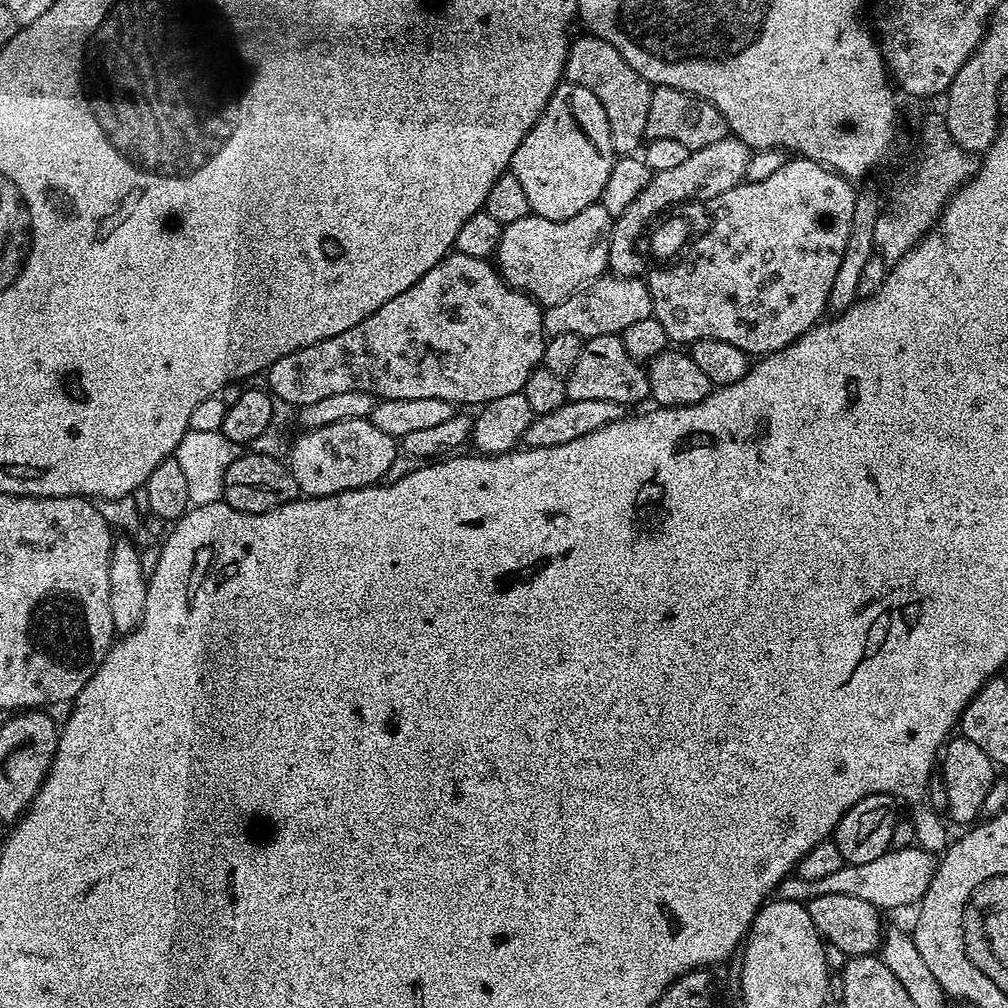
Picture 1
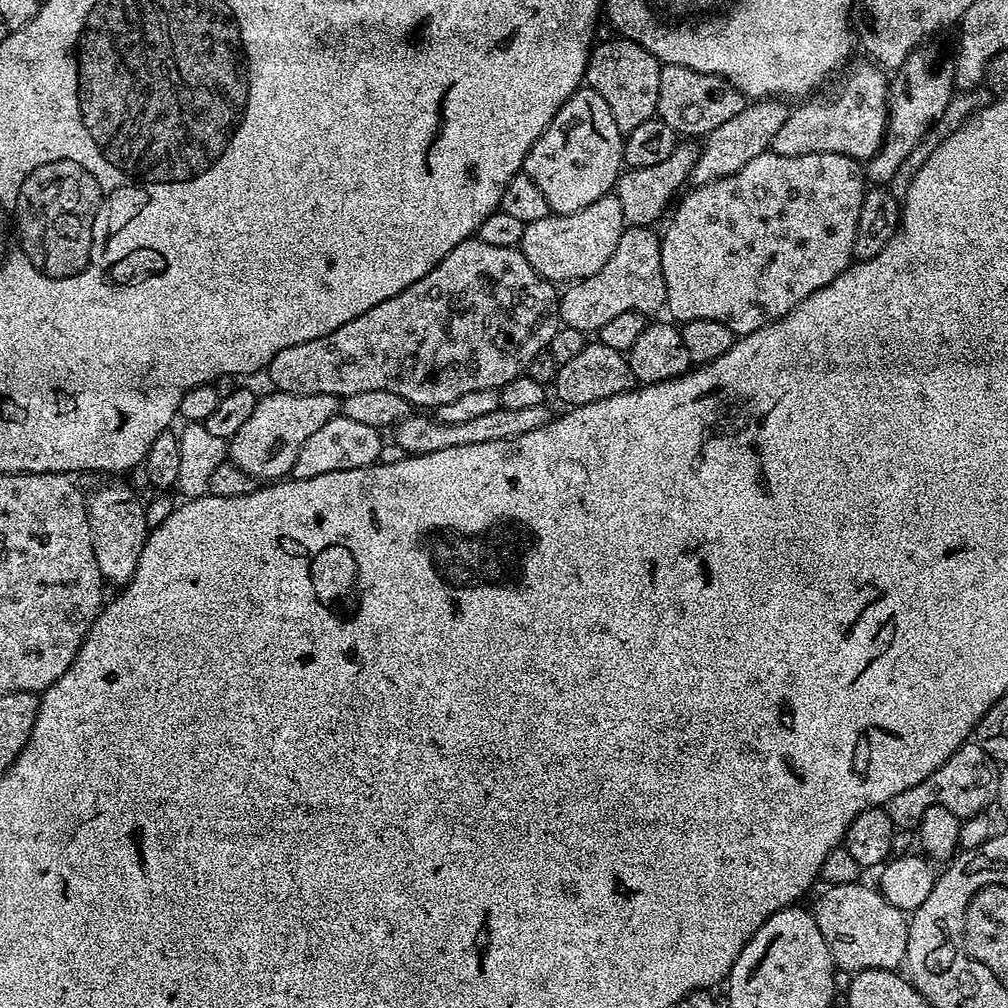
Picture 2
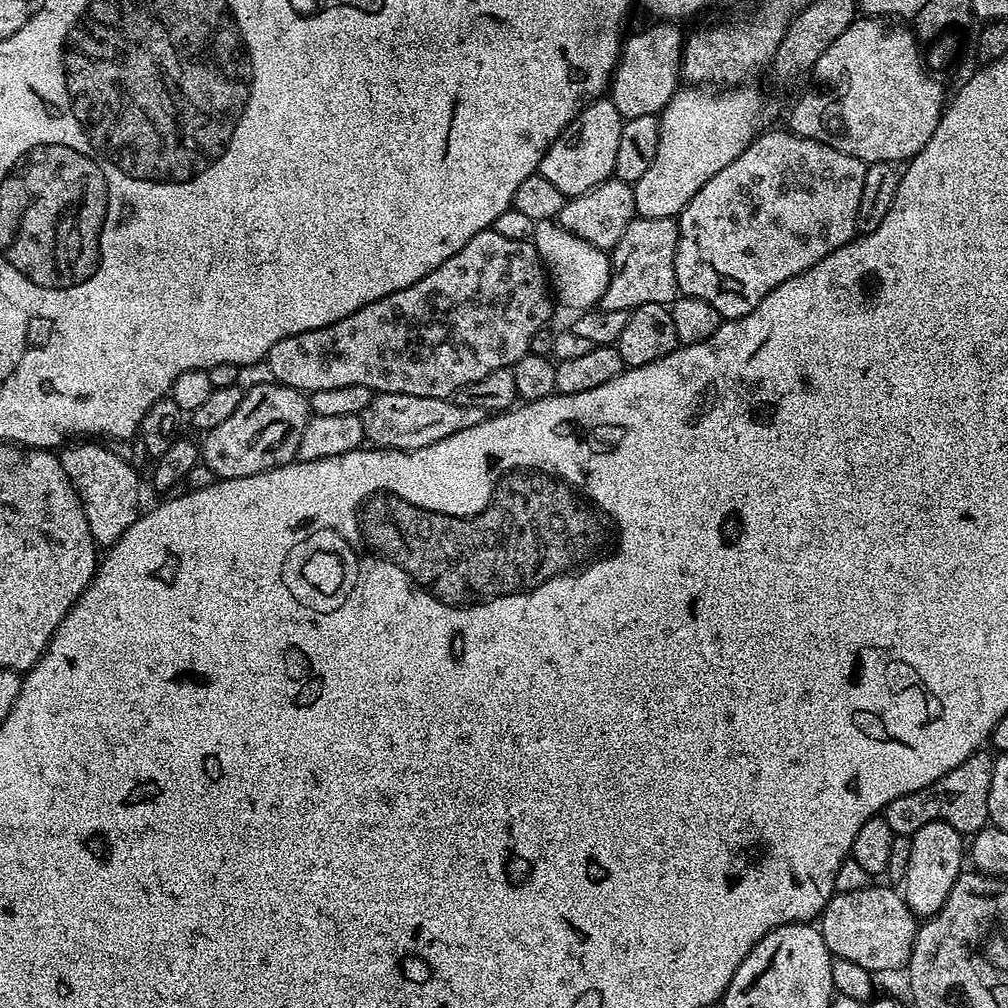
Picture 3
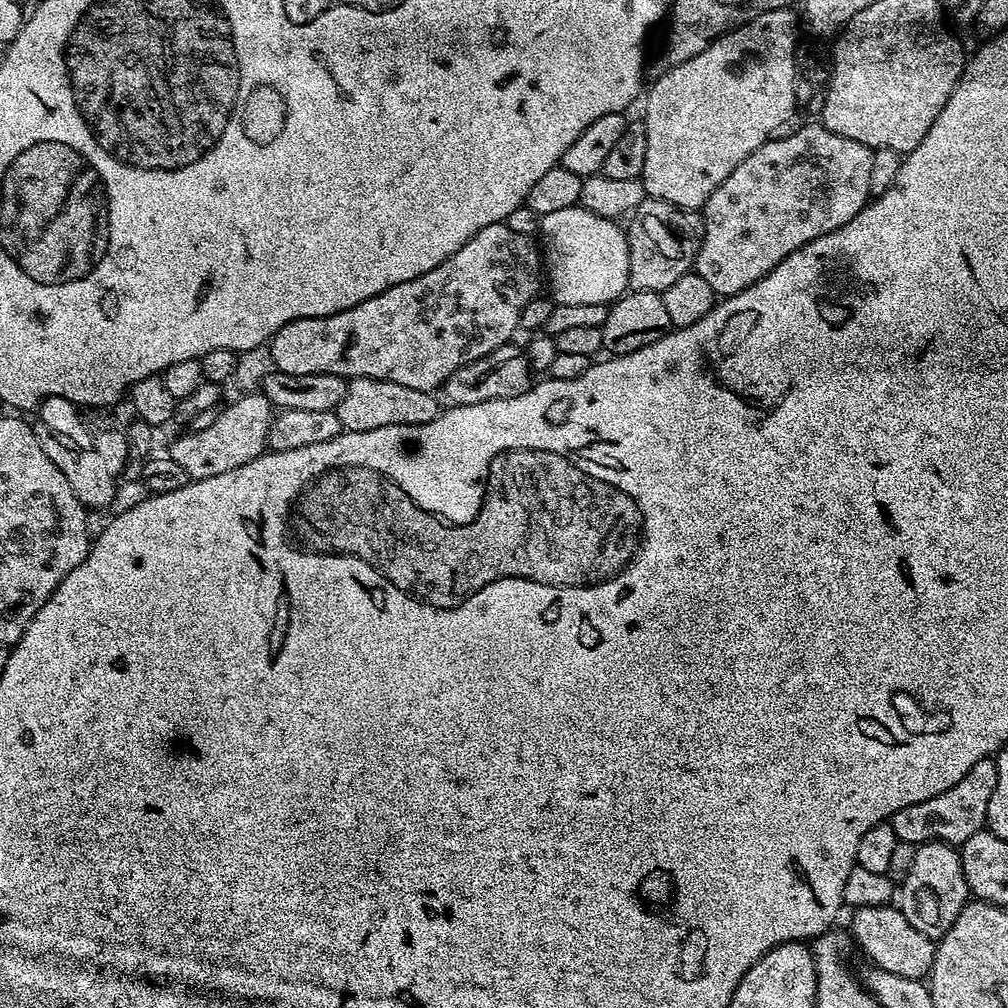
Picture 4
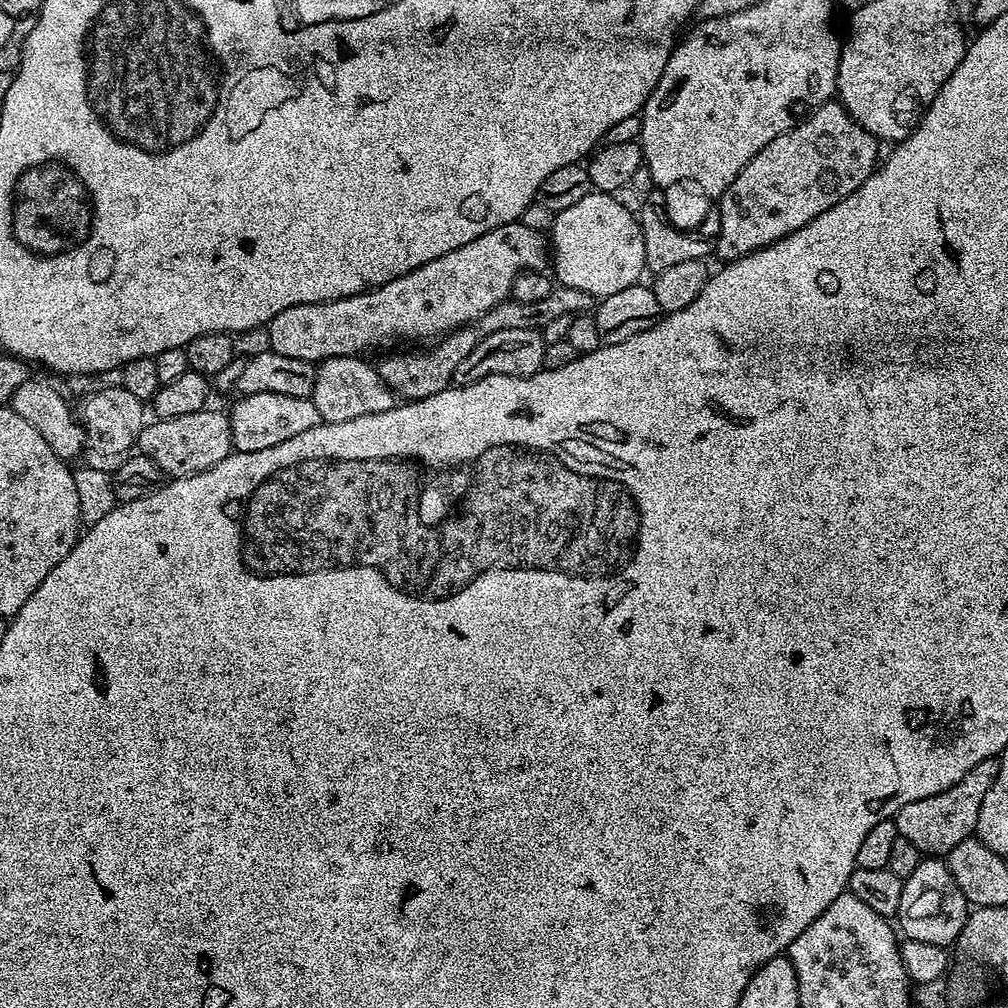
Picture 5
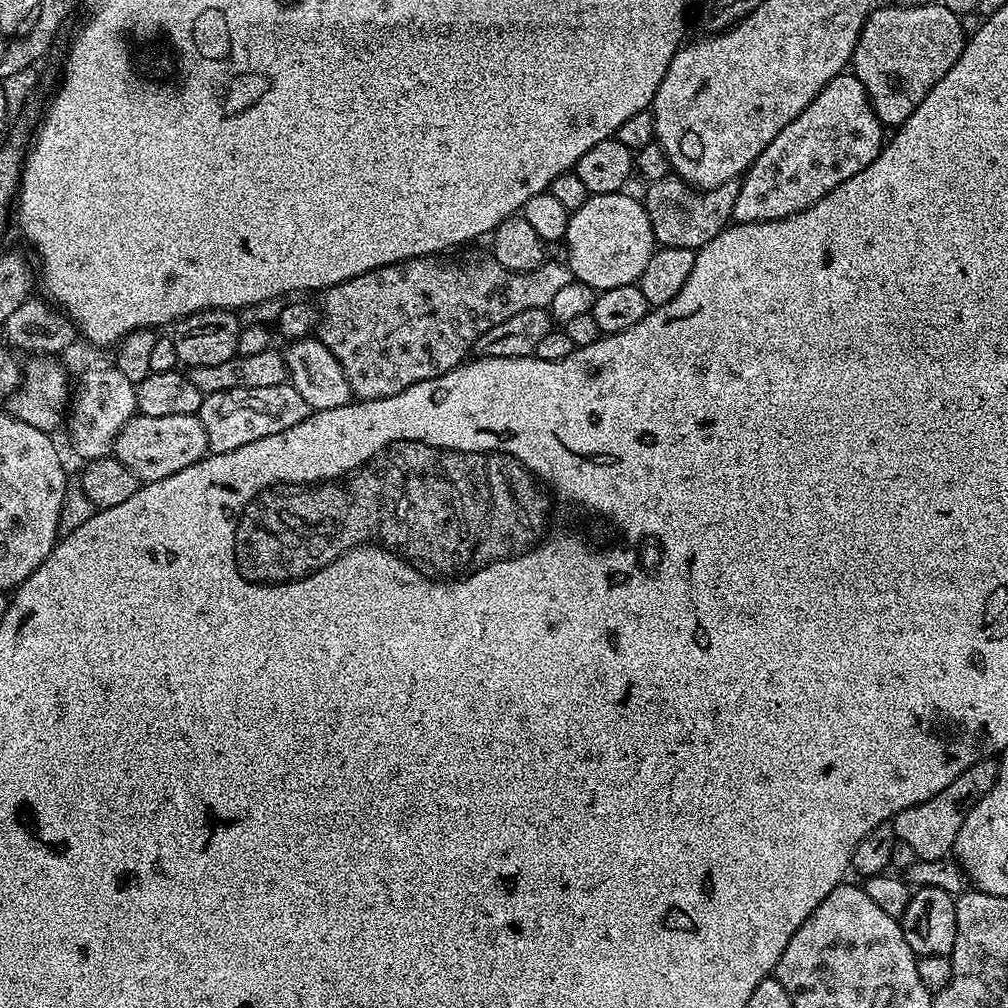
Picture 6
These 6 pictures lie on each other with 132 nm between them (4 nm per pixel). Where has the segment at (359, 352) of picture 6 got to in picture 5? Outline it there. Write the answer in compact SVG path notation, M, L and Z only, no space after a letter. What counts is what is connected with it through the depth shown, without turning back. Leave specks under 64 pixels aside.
M563 286L553 287L542 302L533 304L519 304L517 300L511 298L504 301L496 308L481 316L475 324L466 324L463 328L457 328L454 332L449 332L435 346L428 346L425 352L396 352L393 351L389 360L384 360L378 364L378 371L386 386L390 386L397 397L405 401L421 400L430 398L430 394L438 394L438 390L446 390L452 384L454 370L458 370L458 362L482 342L490 334L498 334L498 330L522 330L523 328L544 329L548 322L563 315L575 316L577 314L588 314L593 311L594 298L582 290L574 290Z

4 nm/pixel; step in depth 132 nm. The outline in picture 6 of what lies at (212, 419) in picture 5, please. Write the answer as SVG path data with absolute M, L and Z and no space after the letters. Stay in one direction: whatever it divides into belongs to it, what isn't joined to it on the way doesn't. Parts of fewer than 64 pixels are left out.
M135 414L116 436L114 455L143 483L158 482L170 478L170 474L178 474L178 470L186 470L186 466L194 466L194 462L209 455L206 430L202 430L199 415L150 418Z

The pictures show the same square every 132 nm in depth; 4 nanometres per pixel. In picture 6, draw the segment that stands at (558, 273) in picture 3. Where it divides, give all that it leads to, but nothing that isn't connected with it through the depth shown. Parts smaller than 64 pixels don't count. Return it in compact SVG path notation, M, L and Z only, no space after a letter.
M627 191L611 192L601 196L589 195L576 212L568 218L568 229L563 238L563 243L568 244L568 257L566 263L573 277L577 281L585 283L595 290L613 288L614 286L626 286L639 281L642 270L646 270L646 262L650 262L652 253L658 245L654 238L654 230L650 226L650 218L646 214L643 203L632 196L627 196Z

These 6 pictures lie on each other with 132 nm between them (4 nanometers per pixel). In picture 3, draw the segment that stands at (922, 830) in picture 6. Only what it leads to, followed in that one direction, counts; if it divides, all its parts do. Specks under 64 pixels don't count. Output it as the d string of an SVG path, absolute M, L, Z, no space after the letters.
M984 750L975 752L969 760L962 762L962 766L958 766L954 770L950 770L950 774L938 778L938 782L934 782L914 794L894 798L894 802L885 806L882 813L884 820L890 822L890 830L893 834L912 837L915 832L922 830L922 826L926 826L926 822L934 822L935 820L941 820L954 826L954 830L958 830L962 834L975 834L985 827L989 823L988 799L990 798L990 778L994 763L993 757L991 755L988 757L986 753L987 751Z

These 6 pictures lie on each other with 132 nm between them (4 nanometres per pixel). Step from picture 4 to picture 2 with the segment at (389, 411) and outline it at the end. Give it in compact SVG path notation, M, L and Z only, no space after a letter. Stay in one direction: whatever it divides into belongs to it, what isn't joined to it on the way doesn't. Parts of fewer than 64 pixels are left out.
M547 403L538 406L525 406L519 410L501 407L498 410L490 410L490 414L482 414L479 418L472 418L470 422L454 422L453 424L442 422L432 414L413 414L395 425L396 444L401 448L401 453L419 454L434 450L446 450L450 446L470 446L478 442L513 440L522 434L530 434L530 430L538 430L543 424L553 419L554 412L551 412L548 407Z

